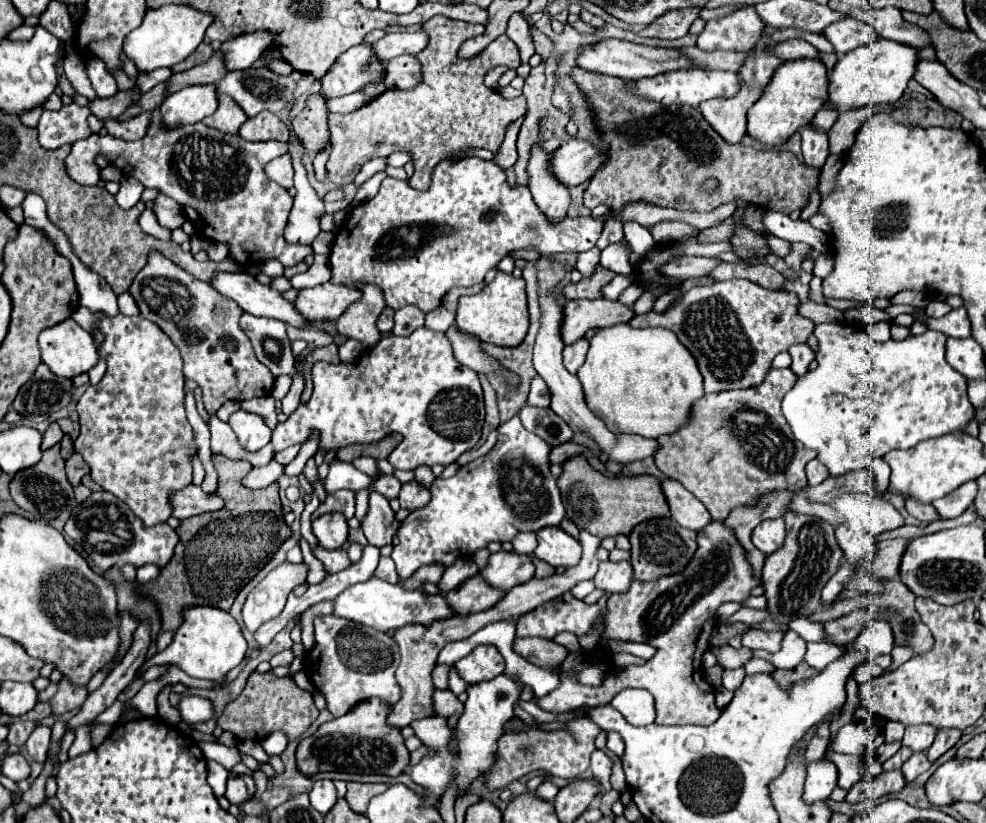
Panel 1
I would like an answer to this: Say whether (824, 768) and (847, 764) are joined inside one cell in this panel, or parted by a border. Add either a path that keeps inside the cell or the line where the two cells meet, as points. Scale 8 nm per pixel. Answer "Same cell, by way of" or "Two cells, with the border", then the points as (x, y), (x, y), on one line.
Two cells, with the border (825, 758), (831, 759), (838, 768), (837, 786)

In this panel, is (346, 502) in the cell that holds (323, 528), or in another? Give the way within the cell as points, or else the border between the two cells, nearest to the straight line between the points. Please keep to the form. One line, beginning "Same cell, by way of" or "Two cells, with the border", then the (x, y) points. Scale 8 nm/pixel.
Two cells, with the border (313, 522), (319, 516), (332, 512), (343, 513), (344, 517), (347, 520)

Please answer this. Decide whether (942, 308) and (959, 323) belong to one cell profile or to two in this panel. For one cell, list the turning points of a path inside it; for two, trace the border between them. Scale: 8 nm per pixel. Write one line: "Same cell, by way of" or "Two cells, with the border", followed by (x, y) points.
Two cells, with the border (925, 308), (926, 315), (936, 319), (941, 319), (942, 317), (944, 317), (944, 315), (947, 315), (950, 311), (953, 310)

